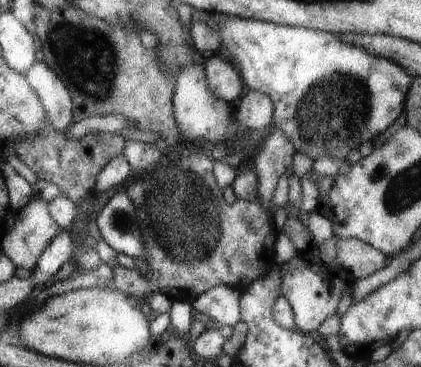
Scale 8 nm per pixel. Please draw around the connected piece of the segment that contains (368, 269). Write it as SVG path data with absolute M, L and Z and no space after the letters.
M337 236L335 250L336 259L353 280L362 279L377 272L388 261L387 256L382 252L355 237L341 239Z

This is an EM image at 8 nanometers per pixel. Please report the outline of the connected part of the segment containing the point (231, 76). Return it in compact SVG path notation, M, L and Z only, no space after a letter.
M211 54L203 60L204 79L216 99L224 103L235 103L244 84L236 68L219 55Z

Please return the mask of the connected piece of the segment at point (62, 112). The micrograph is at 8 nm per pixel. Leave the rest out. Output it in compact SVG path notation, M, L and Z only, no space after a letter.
M33 61L25 78L45 109L50 127L56 131L67 128L72 122L72 104L61 79L43 61Z

